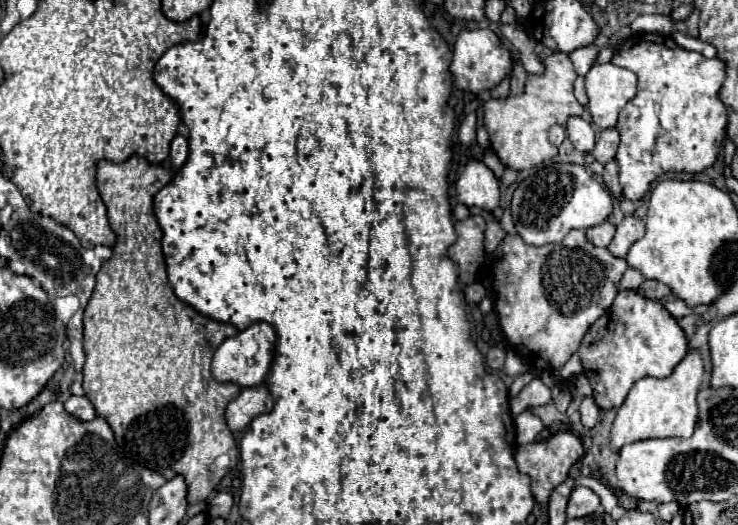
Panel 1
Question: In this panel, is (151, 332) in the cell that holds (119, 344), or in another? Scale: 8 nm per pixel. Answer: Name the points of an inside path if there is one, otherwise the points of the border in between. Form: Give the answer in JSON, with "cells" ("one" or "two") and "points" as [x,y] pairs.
{"cells":"one","points":[[131,329]]}

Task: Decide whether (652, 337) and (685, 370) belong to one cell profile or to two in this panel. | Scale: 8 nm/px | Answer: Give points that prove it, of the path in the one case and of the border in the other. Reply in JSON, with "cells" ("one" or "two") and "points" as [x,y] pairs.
{"cells":"two","points":[[615,410],[622,407],[632,385],[636,381],[644,379],[644,377],[669,377],[674,372],[676,365],[684,359],[689,348]]}

